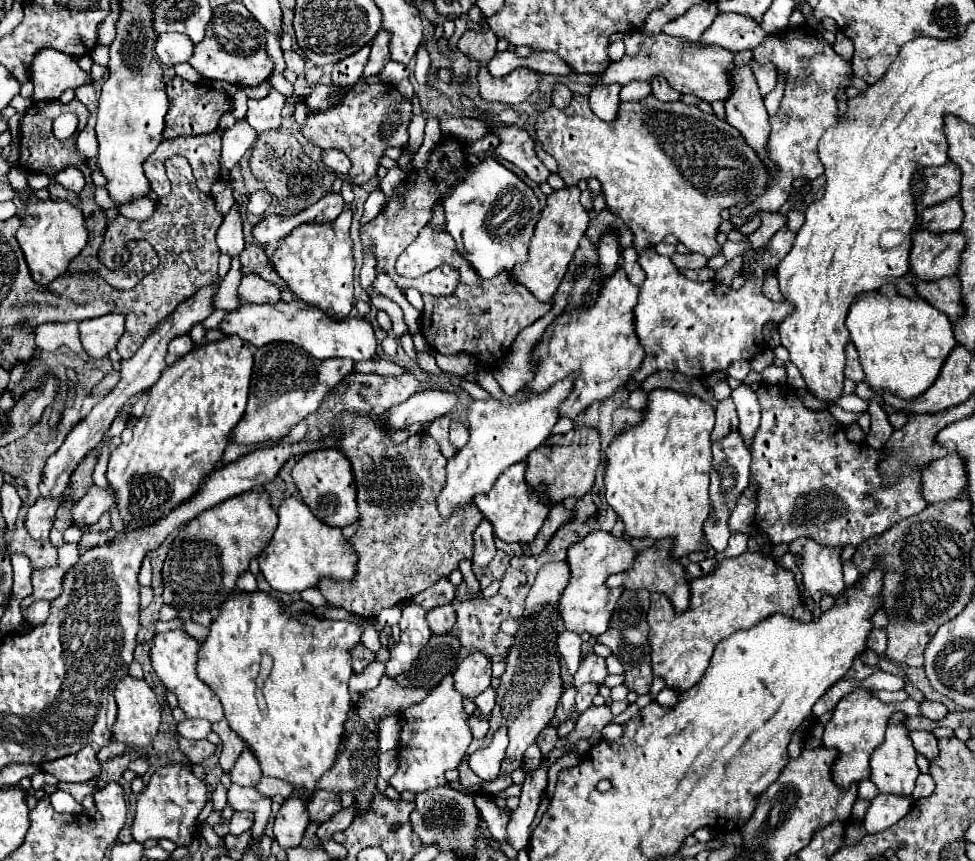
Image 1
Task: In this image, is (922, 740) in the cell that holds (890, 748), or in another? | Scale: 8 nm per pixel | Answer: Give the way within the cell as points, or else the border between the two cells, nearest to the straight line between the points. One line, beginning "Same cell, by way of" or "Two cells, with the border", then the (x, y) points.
Two cells, with the border (910, 730), (909, 737), (910, 740), (913, 742), (913, 747), (915, 748), (915, 751), (918, 754)

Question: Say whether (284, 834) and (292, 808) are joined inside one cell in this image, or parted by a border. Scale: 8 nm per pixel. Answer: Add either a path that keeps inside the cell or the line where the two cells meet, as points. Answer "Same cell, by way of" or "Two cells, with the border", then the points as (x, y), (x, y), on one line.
Same cell, by way of (285, 829)

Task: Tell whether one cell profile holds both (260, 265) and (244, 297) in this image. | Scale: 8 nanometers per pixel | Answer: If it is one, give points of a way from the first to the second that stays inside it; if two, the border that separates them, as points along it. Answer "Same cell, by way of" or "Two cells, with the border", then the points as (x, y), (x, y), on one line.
Two cells, with the border (242, 276), (255, 274), (259, 277), (262, 277), (263, 279), (266, 279), (267, 281), (273, 282), (274, 285), (277, 285), (280, 288)

